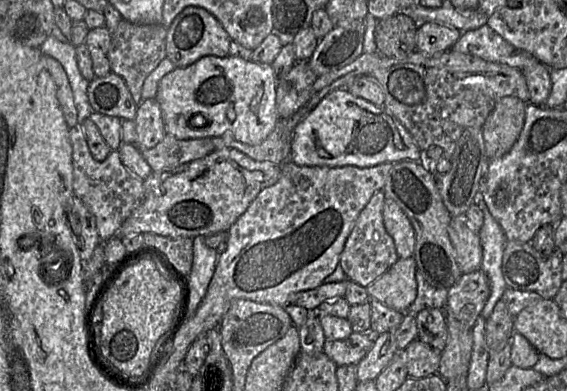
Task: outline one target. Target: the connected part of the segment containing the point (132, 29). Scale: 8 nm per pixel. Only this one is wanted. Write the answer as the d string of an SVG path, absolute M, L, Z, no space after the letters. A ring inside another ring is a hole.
M122 19L112 33L108 59L111 72L122 77L136 104L143 99L142 87L147 76L166 57L166 36L168 29L162 24L135 24Z

